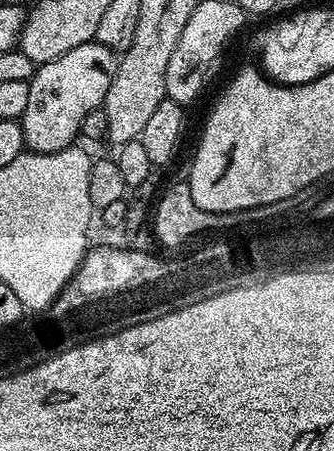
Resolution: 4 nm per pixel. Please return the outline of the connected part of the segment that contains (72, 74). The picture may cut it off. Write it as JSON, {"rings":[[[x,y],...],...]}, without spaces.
{"rings":[[[94,40],[79,44],[79,48],[71,48],[71,52],[59,56],[59,60],[40,63],[28,81],[31,92],[27,112],[23,112],[19,120],[26,147],[35,154],[50,154],[74,145],[87,114],[102,108],[107,88],[111,88],[113,75],[117,72],[118,61],[114,51]]]}

